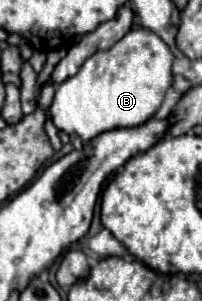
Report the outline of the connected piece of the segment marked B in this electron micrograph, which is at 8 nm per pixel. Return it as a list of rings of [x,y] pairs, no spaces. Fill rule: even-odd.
[[[132,29],[114,47],[106,51],[96,51],[92,57],[88,57],[74,77],[68,77],[56,87],[50,117],[60,131],[76,135],[82,141],[88,141],[108,129],[142,125],[164,103],[166,89],[172,85],[172,61],[174,61],[172,51],[156,33],[144,33],[144,29]]]

